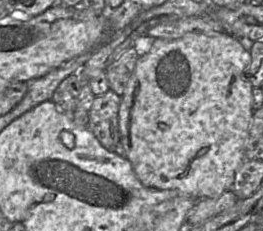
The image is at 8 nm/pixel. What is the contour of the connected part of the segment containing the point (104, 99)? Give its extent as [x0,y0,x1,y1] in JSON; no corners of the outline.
[89,90,125,156]

